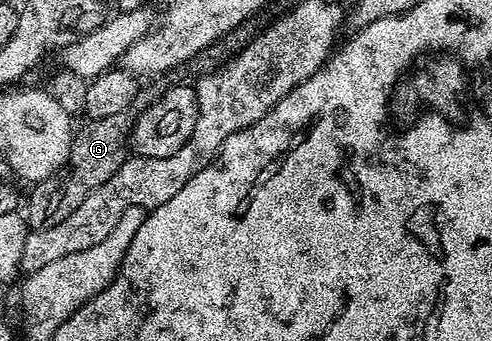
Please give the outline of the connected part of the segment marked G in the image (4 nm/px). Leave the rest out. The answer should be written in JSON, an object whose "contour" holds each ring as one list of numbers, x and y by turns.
{"contour":[[163,81,153,82,156,82,153,86,141,85,138,96,134,96,134,104,126,112,117,112,115,116,102,116,85,121,85,126,81,130,79,127,73,133,60,198,47,198,49,187,44,184,36,184,29,189,32,191,28,194,26,217,31,229,45,230,66,220,66,216,70,216,70,212,74,212,74,208,78,208,78,204,82,204,82,200,86,200,86,196,90,196,90,192,94,192,94,188,102,188,102,184,106,184,106,180,110,180,110,176,114,176,114,172,118,172,118,168,122,168,122,164,128,161,130,139,136,117,146,108,150,108,150,104,159,100,166,89,165,83,160,83]]}

